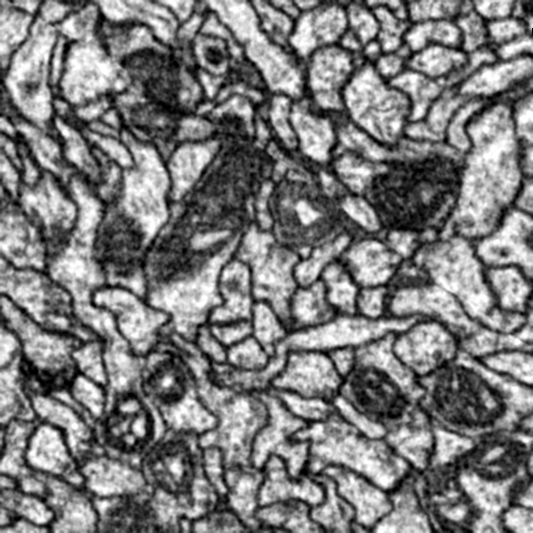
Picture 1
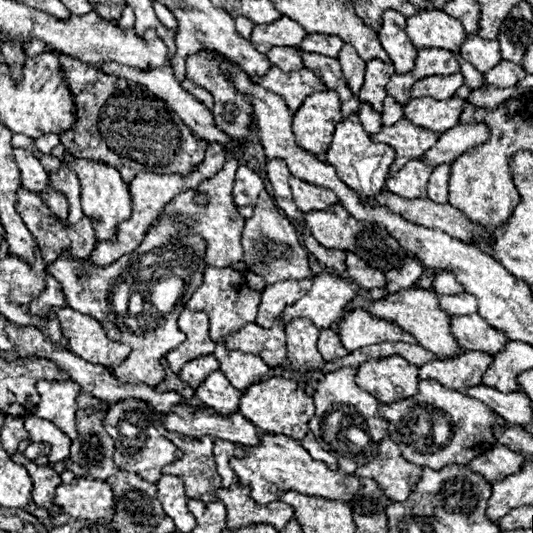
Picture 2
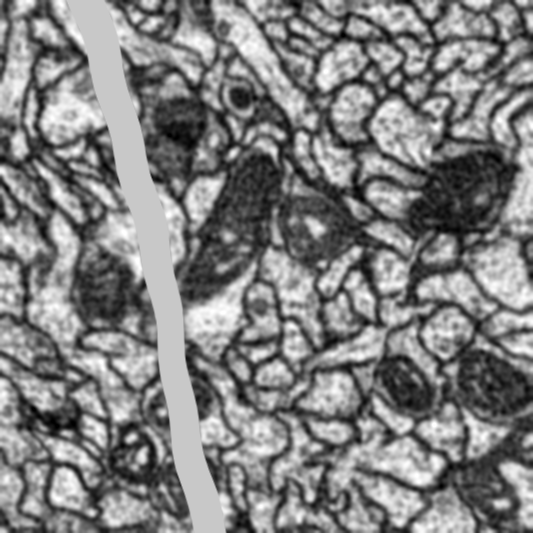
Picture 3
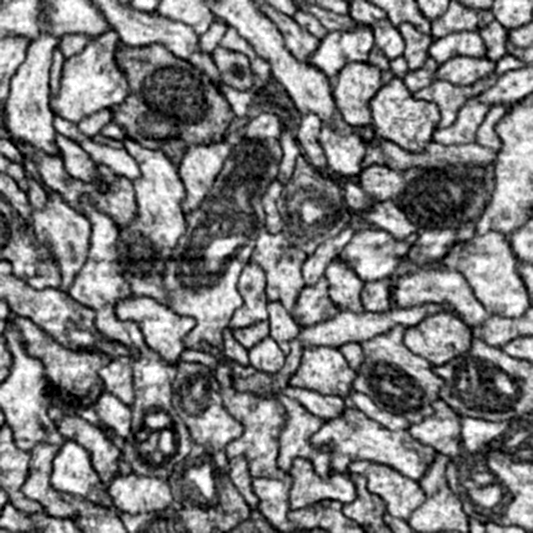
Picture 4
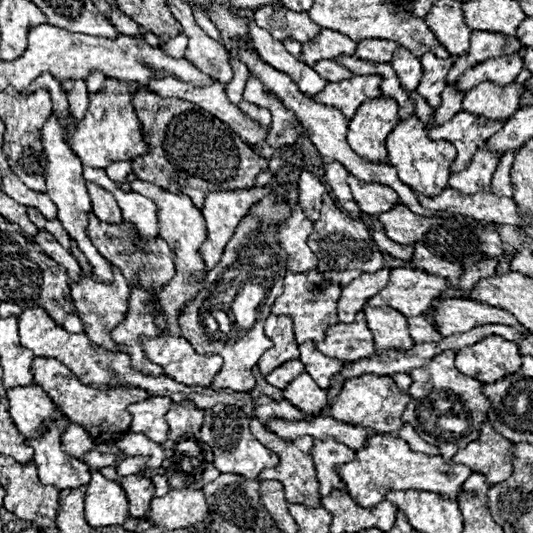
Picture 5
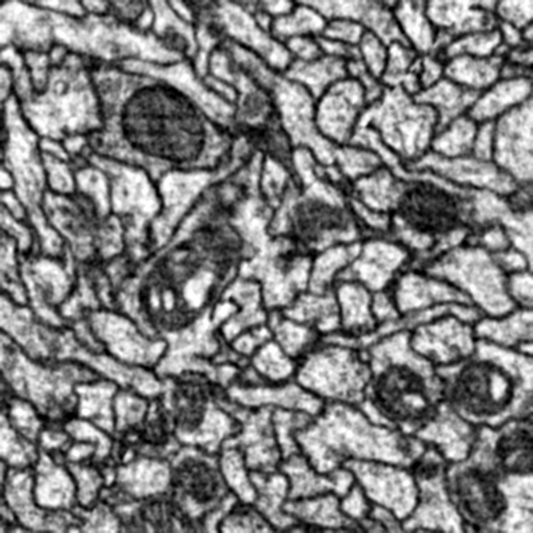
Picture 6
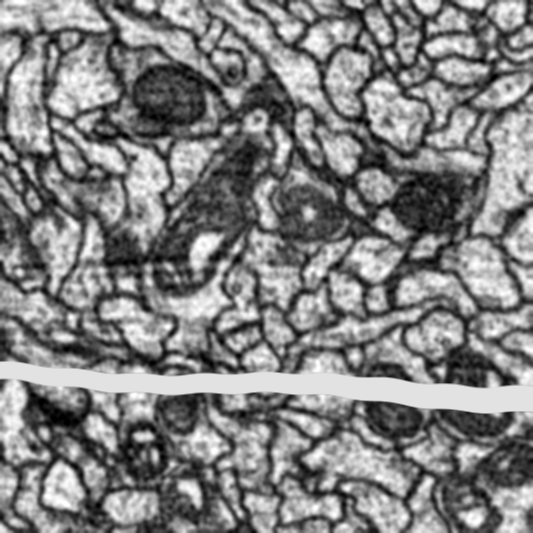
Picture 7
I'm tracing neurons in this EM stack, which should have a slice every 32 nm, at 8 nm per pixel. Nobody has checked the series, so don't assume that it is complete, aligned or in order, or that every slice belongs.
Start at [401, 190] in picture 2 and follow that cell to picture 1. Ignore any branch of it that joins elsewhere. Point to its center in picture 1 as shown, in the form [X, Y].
[433, 129]

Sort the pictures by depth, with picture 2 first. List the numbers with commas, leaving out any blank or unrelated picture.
2, 6, 5, 7, 4, 1, 3

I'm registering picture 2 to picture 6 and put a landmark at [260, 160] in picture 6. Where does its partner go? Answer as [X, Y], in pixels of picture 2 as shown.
[233, 168]

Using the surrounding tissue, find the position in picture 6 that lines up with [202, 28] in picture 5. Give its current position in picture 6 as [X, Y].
[170, 4]

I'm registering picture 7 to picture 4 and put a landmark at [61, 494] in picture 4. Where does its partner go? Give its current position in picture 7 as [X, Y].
[52, 513]

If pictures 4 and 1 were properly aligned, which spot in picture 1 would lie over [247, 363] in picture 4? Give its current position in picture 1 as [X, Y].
[225, 360]

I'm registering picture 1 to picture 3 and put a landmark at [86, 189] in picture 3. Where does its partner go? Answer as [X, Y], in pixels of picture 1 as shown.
[106, 150]

